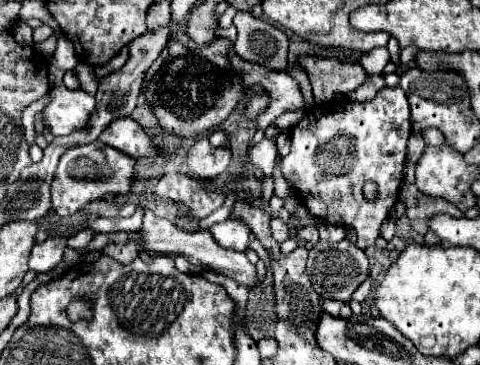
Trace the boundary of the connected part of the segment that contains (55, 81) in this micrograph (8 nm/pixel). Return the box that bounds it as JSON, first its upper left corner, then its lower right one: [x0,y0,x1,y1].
[42,68,94,136]

